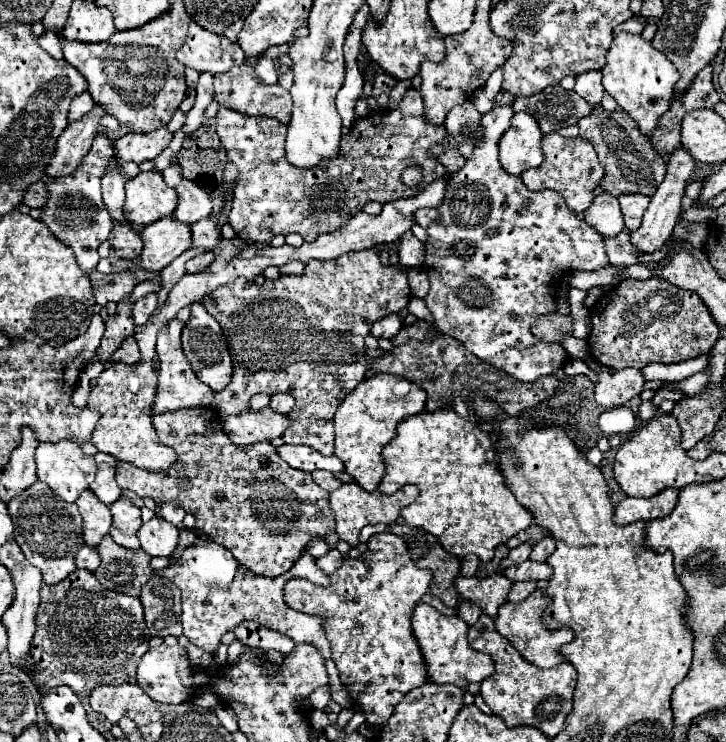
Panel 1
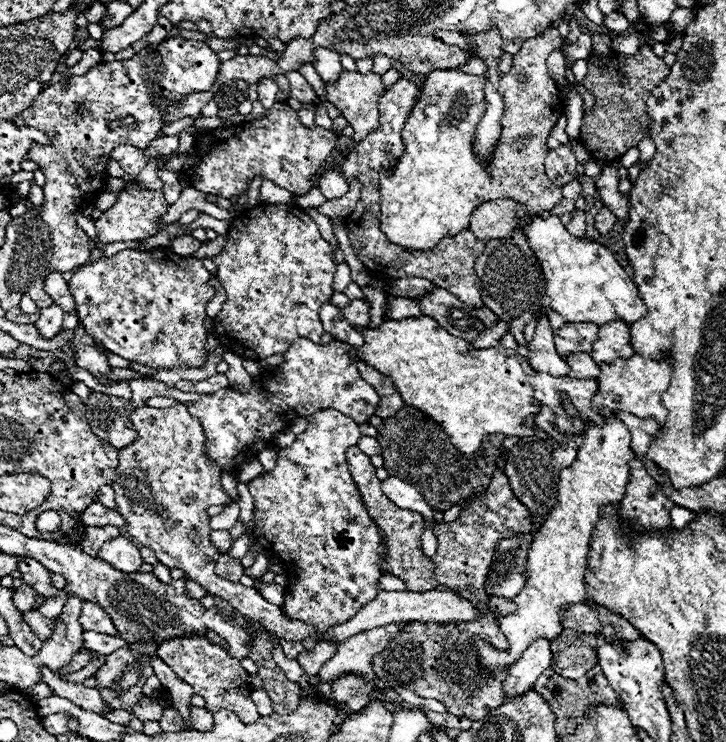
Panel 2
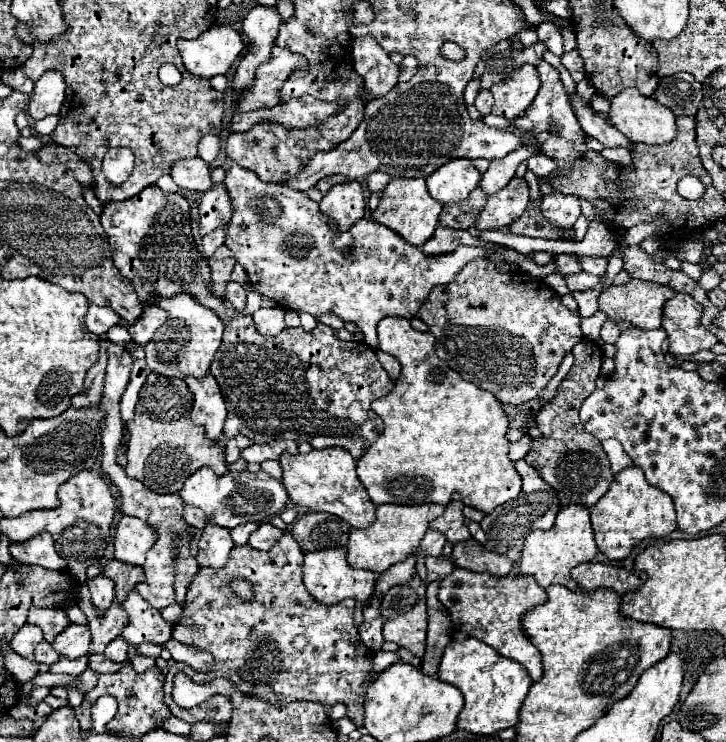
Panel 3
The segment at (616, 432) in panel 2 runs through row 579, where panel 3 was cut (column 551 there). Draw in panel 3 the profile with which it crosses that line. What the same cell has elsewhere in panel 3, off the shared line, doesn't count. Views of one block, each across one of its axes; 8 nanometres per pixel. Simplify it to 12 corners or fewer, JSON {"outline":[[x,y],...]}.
{"outline":[[562,508],[528,534],[520,576],[578,590],[570,570],[596,556],[588,508]]}

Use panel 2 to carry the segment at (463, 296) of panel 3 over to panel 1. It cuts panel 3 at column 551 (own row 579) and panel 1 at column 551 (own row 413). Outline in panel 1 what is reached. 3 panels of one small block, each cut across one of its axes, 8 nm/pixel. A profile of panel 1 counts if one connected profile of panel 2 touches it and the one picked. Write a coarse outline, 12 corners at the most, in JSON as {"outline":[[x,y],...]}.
{"outline":[[558,312],[532,326],[534,336],[560,342],[572,332],[572,316]]}

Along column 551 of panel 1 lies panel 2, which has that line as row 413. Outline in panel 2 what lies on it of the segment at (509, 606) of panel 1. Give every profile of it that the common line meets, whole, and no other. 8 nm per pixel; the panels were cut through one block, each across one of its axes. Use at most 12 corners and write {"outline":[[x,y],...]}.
{"outline":[[634,354],[600,364],[596,412],[656,418],[672,376],[670,360]]}

